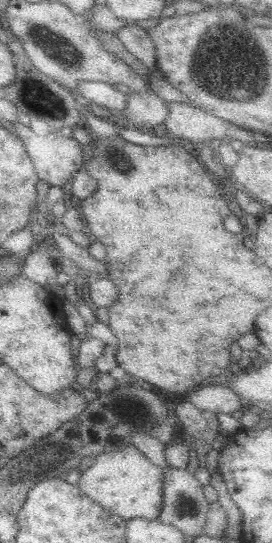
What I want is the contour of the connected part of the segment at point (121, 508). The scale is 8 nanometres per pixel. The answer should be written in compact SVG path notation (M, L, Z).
M128 444L120 450L100 452L94 463L80 474L76 485L86 497L124 521L135 518L157 520L162 505L163 470L133 444Z

